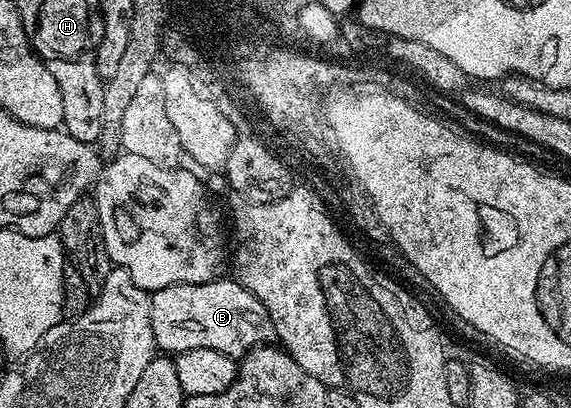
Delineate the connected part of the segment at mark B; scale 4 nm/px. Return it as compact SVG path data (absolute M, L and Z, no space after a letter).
M219 279L200 283L199 285L169 285L150 293L150 310L152 311L152 335L154 344L163 354L177 355L192 351L196 347L208 347L224 355L241 359L255 345L270 343L275 340L274 328L268 311L236 279Z

